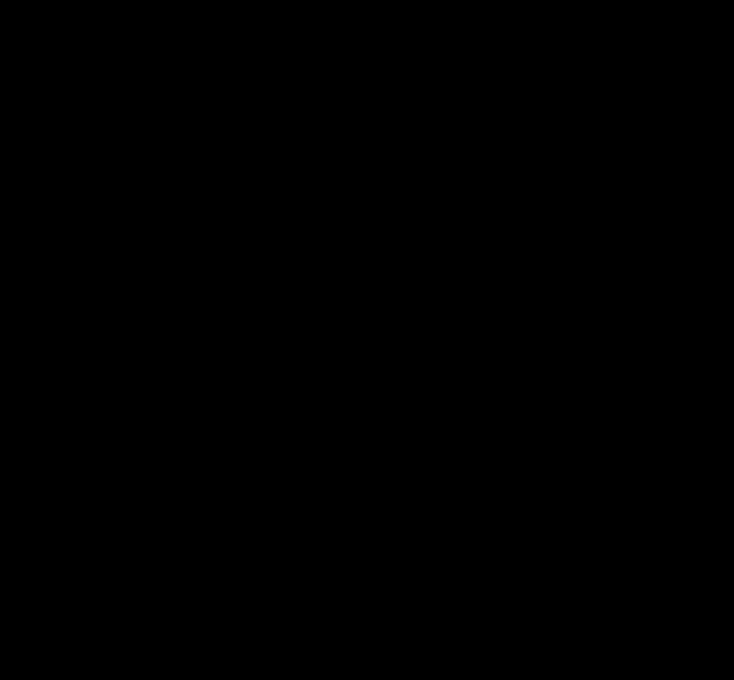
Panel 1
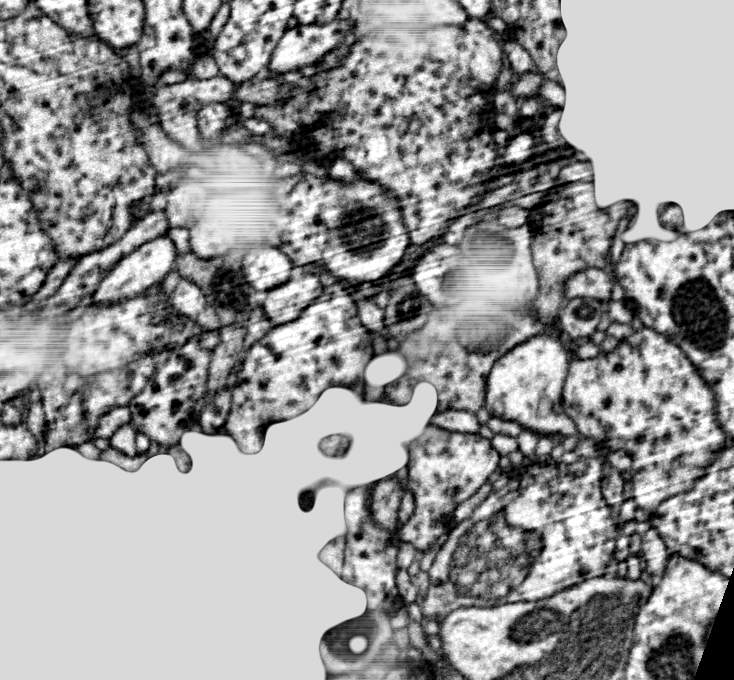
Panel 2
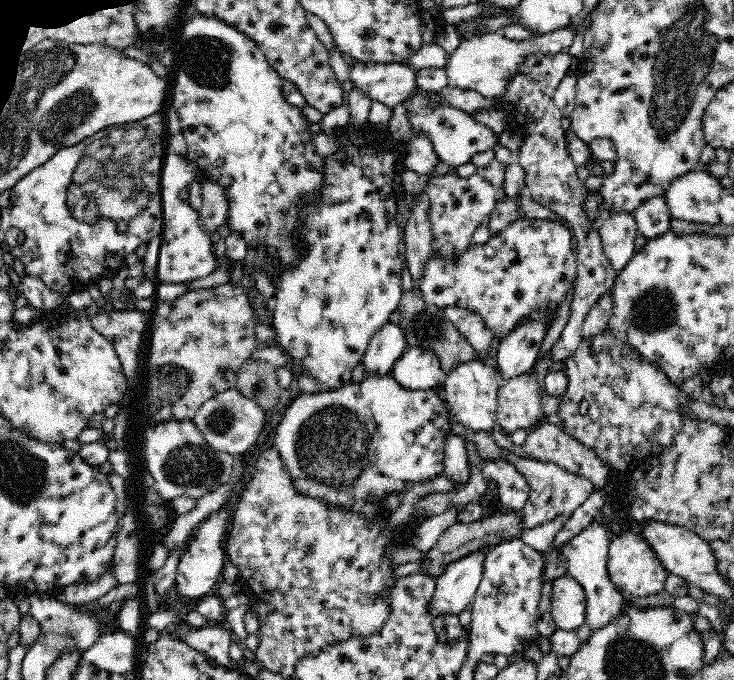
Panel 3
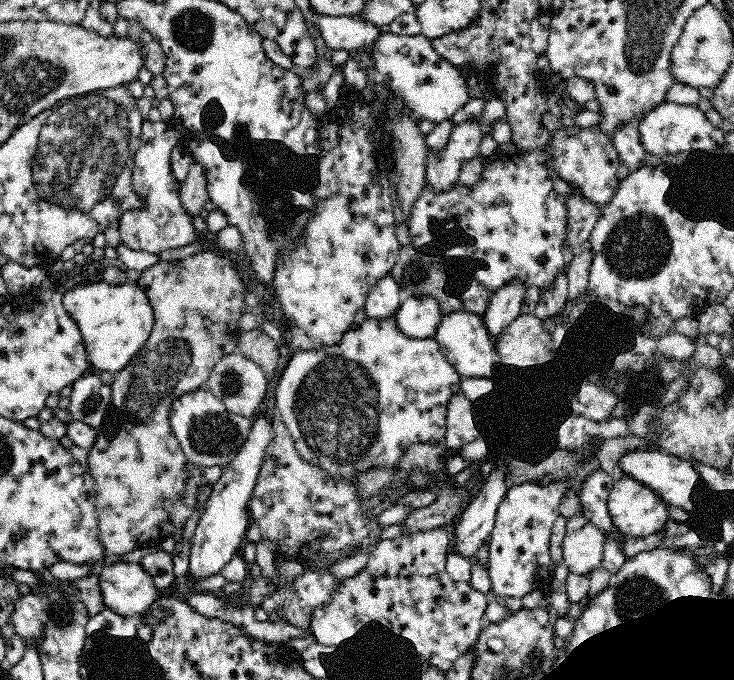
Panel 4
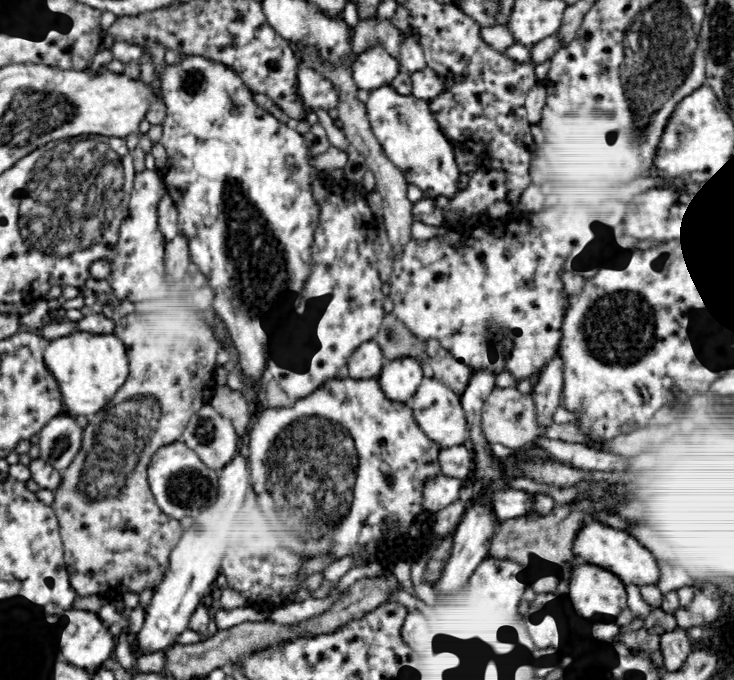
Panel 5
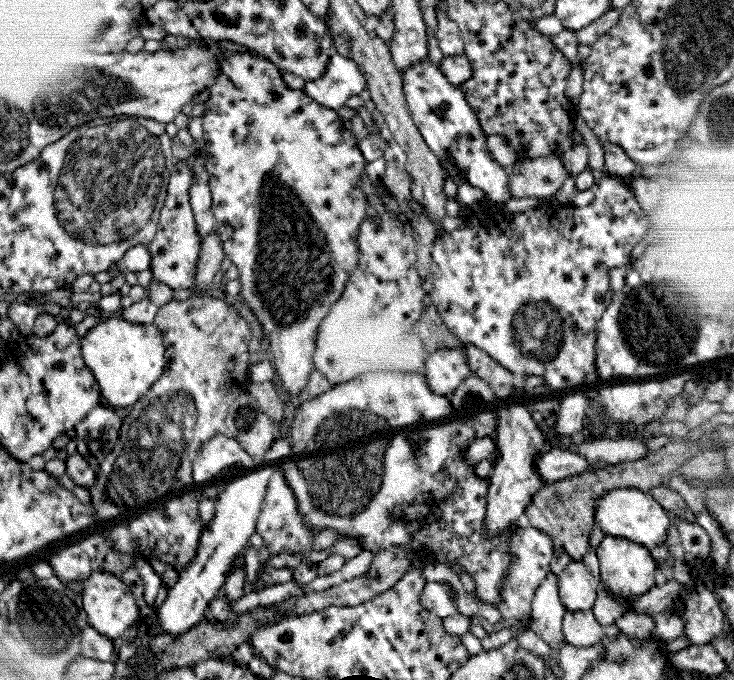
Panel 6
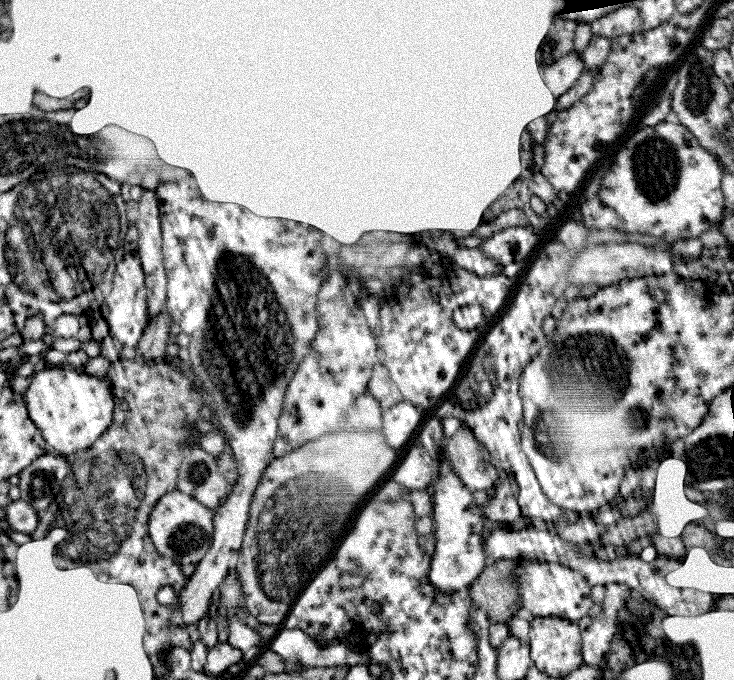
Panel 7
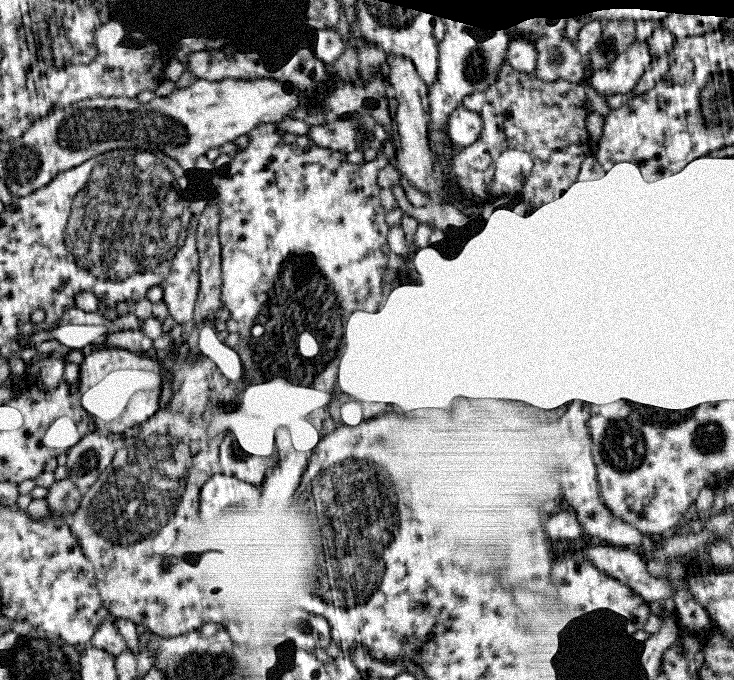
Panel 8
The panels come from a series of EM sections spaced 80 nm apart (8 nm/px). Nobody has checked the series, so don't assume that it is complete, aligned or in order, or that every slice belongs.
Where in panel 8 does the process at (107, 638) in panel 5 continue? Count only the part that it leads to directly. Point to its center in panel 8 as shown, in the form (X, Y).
(99, 679)

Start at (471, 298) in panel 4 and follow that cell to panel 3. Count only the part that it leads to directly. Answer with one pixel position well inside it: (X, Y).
(474, 327)

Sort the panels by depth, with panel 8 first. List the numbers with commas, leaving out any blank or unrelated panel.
8, 7, 6, 5, 4, 3, 2

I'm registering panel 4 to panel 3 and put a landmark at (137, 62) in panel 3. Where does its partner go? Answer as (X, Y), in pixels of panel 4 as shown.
(86, 35)

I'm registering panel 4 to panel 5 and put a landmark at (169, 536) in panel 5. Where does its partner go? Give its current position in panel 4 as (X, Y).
(202, 483)

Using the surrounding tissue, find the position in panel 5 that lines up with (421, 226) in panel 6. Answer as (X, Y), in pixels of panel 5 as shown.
(381, 234)

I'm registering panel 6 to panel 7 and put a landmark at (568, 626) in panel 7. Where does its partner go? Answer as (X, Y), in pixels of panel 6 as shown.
(634, 550)

